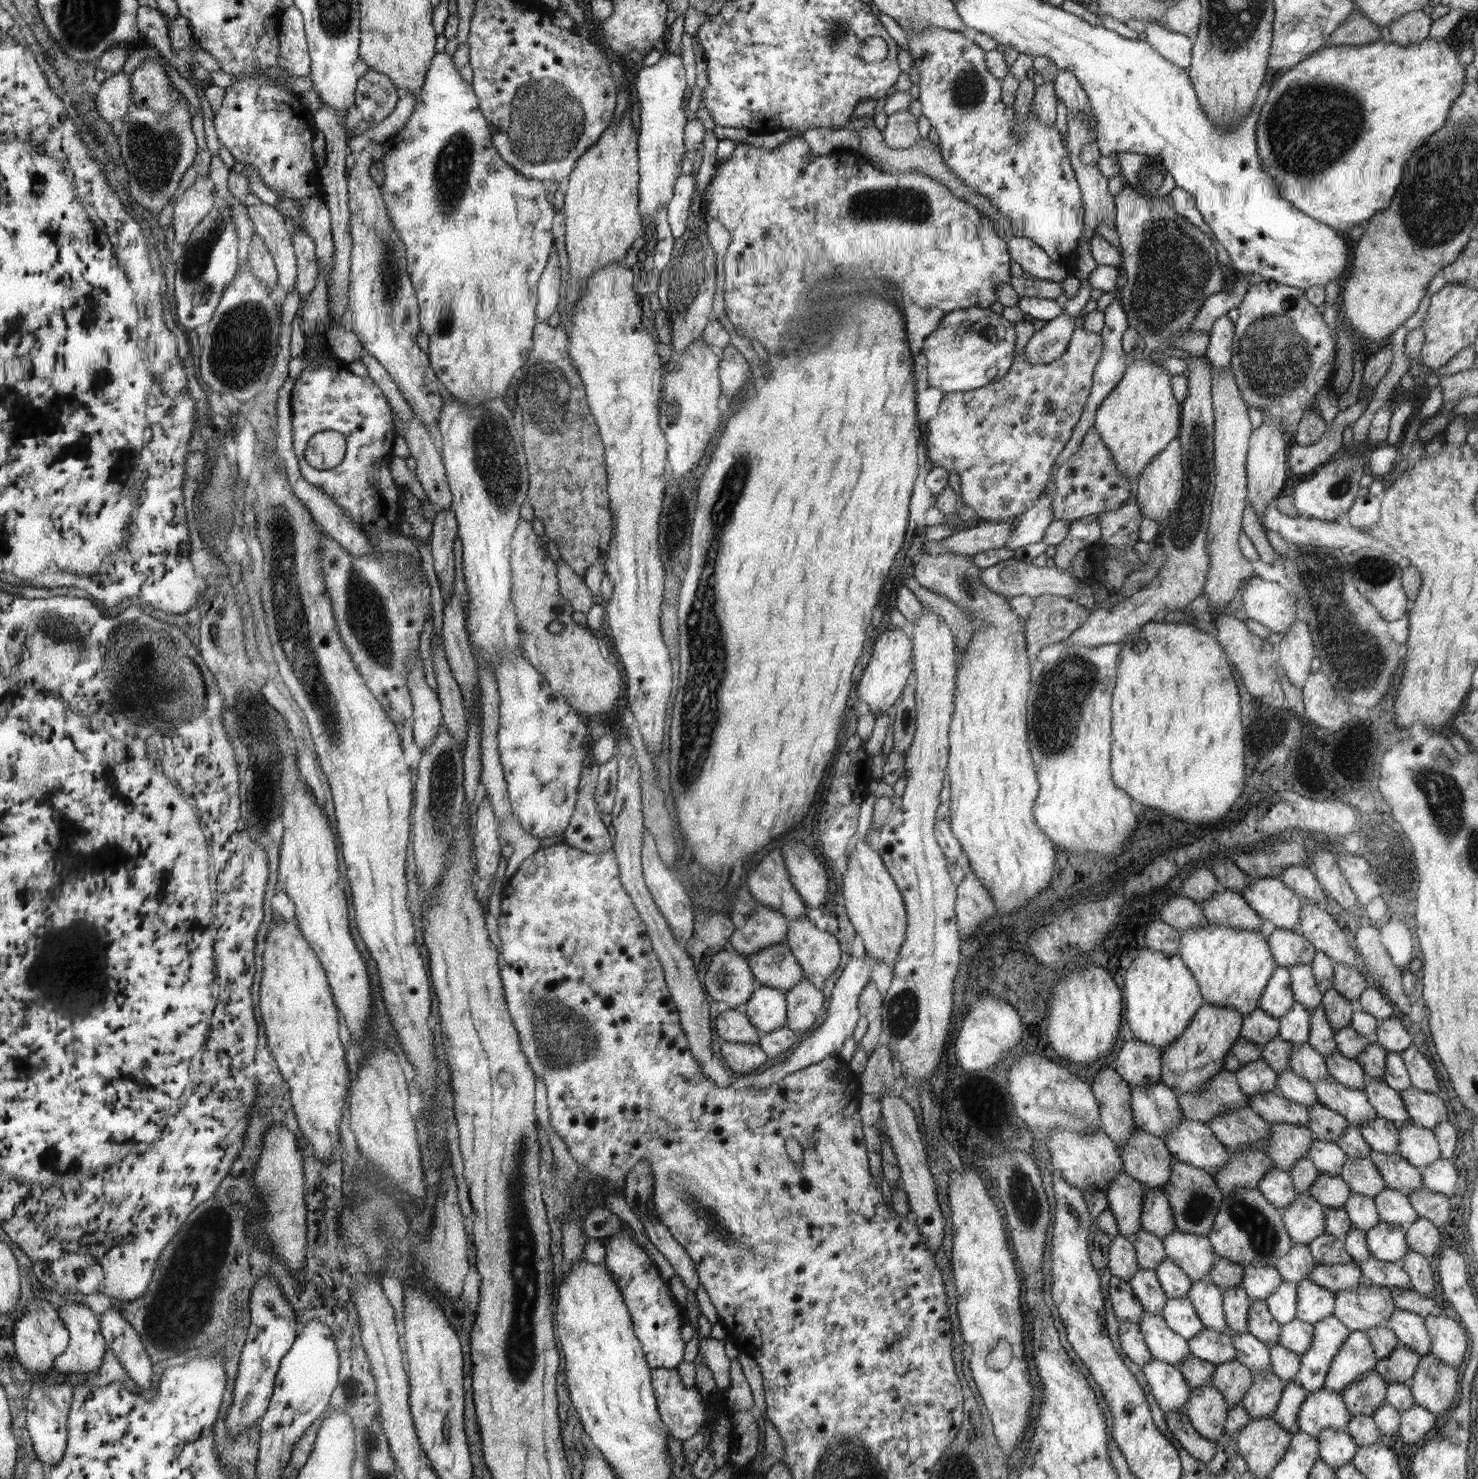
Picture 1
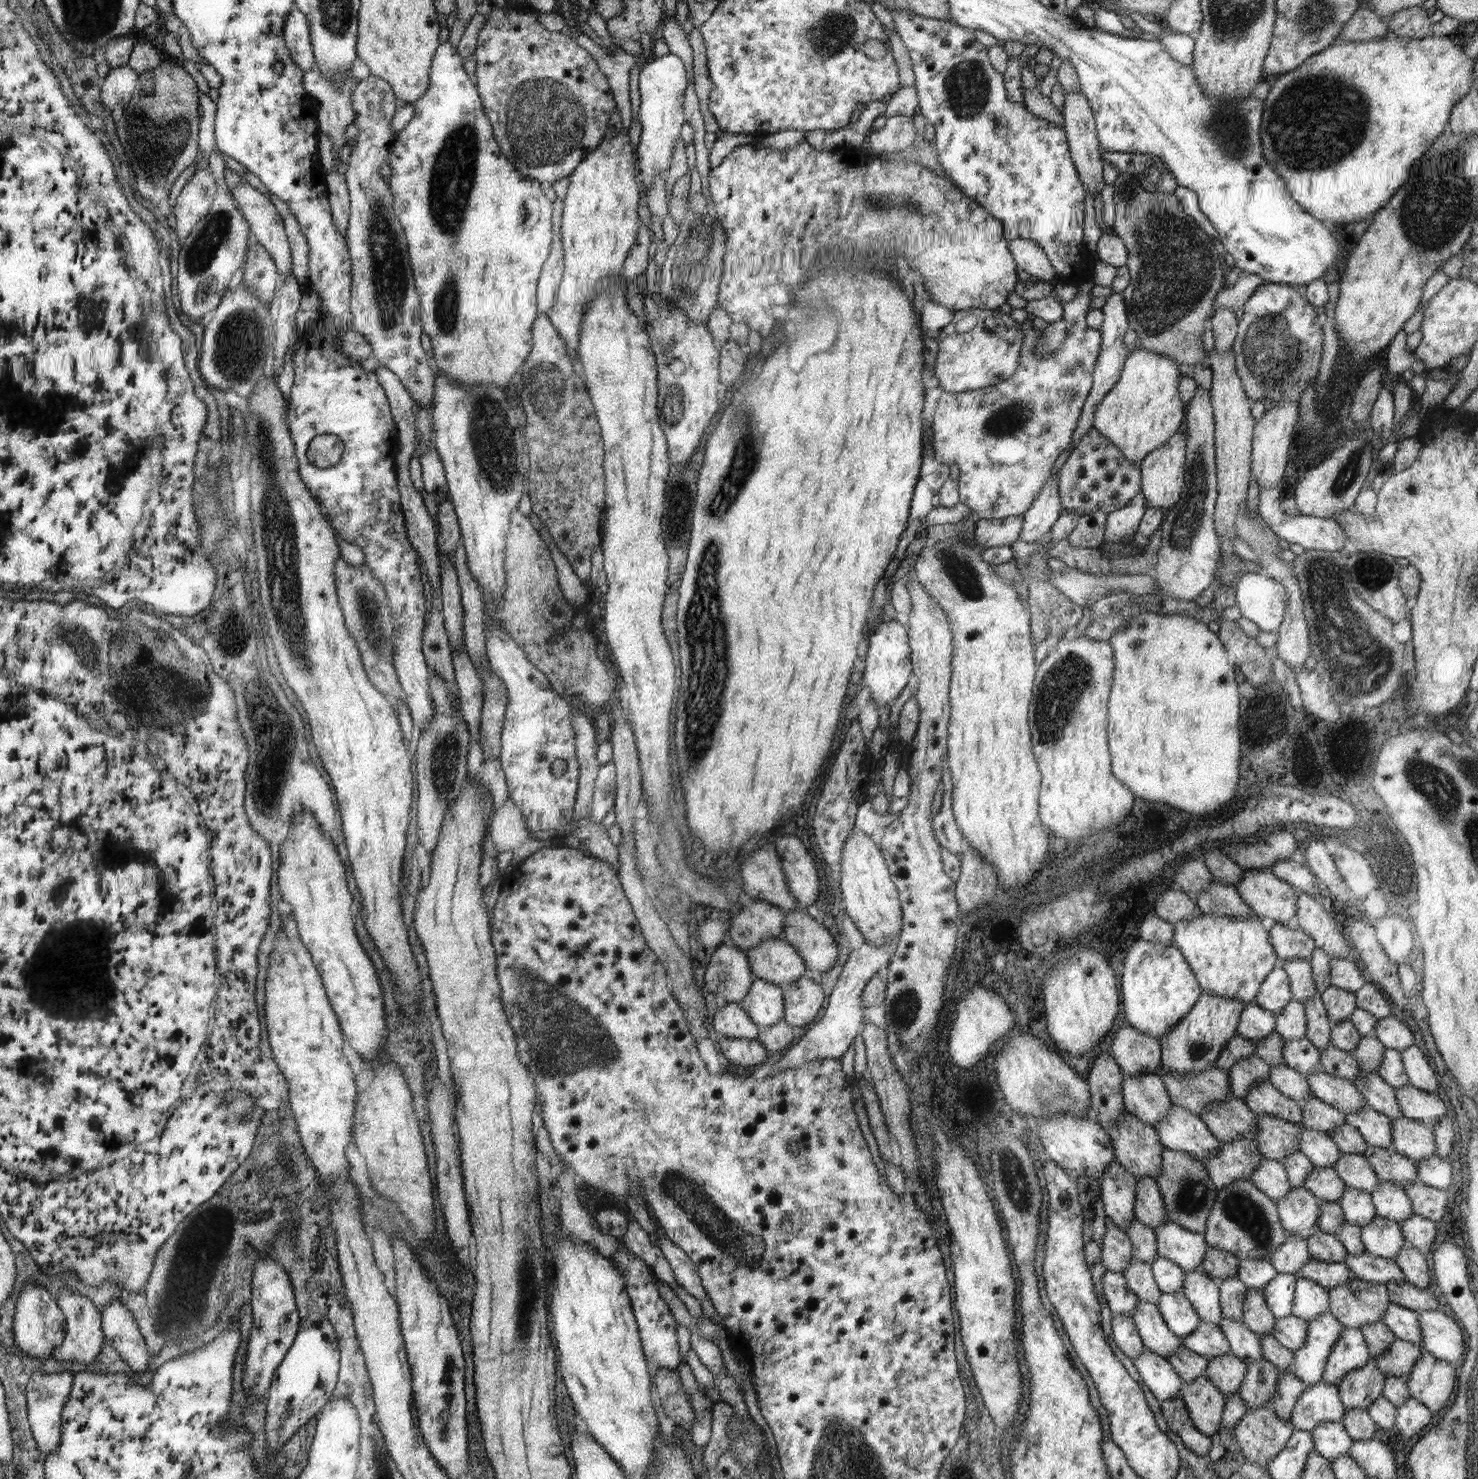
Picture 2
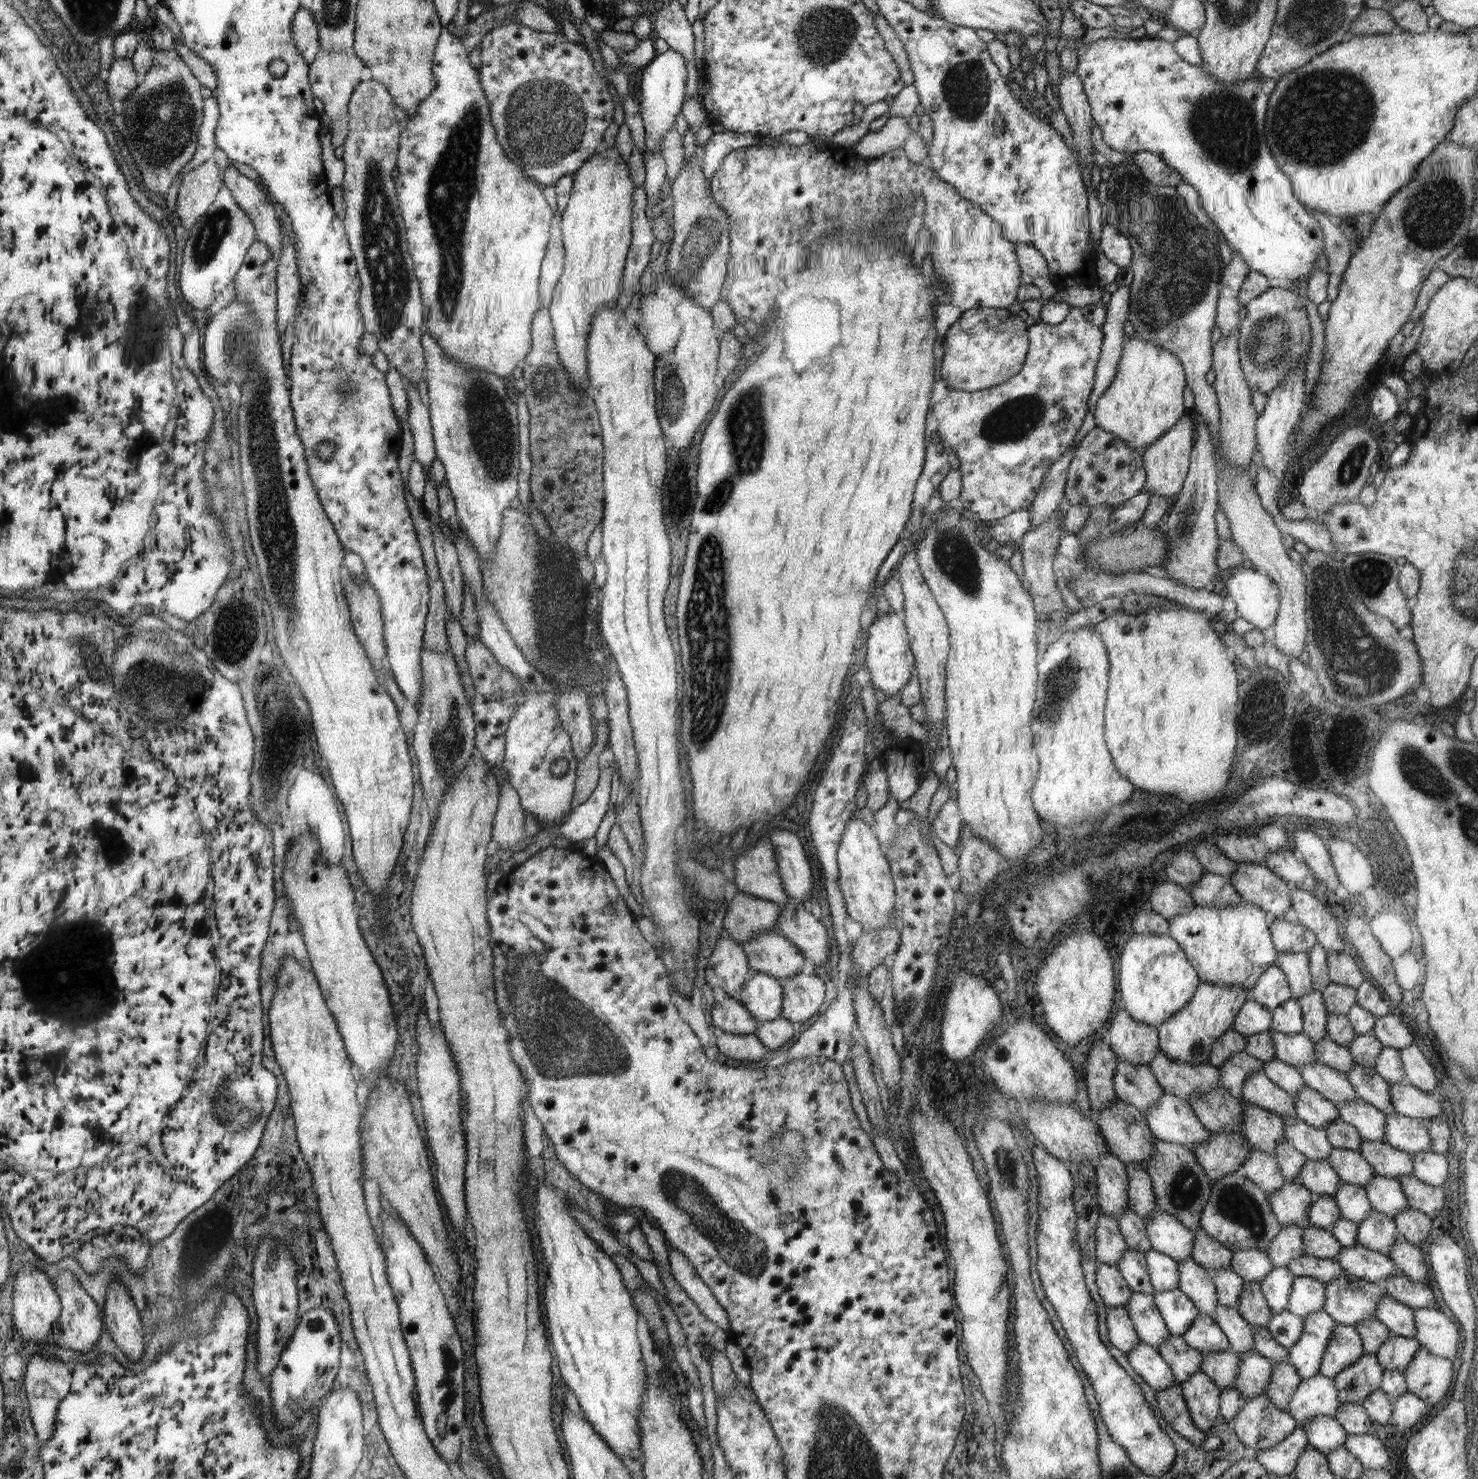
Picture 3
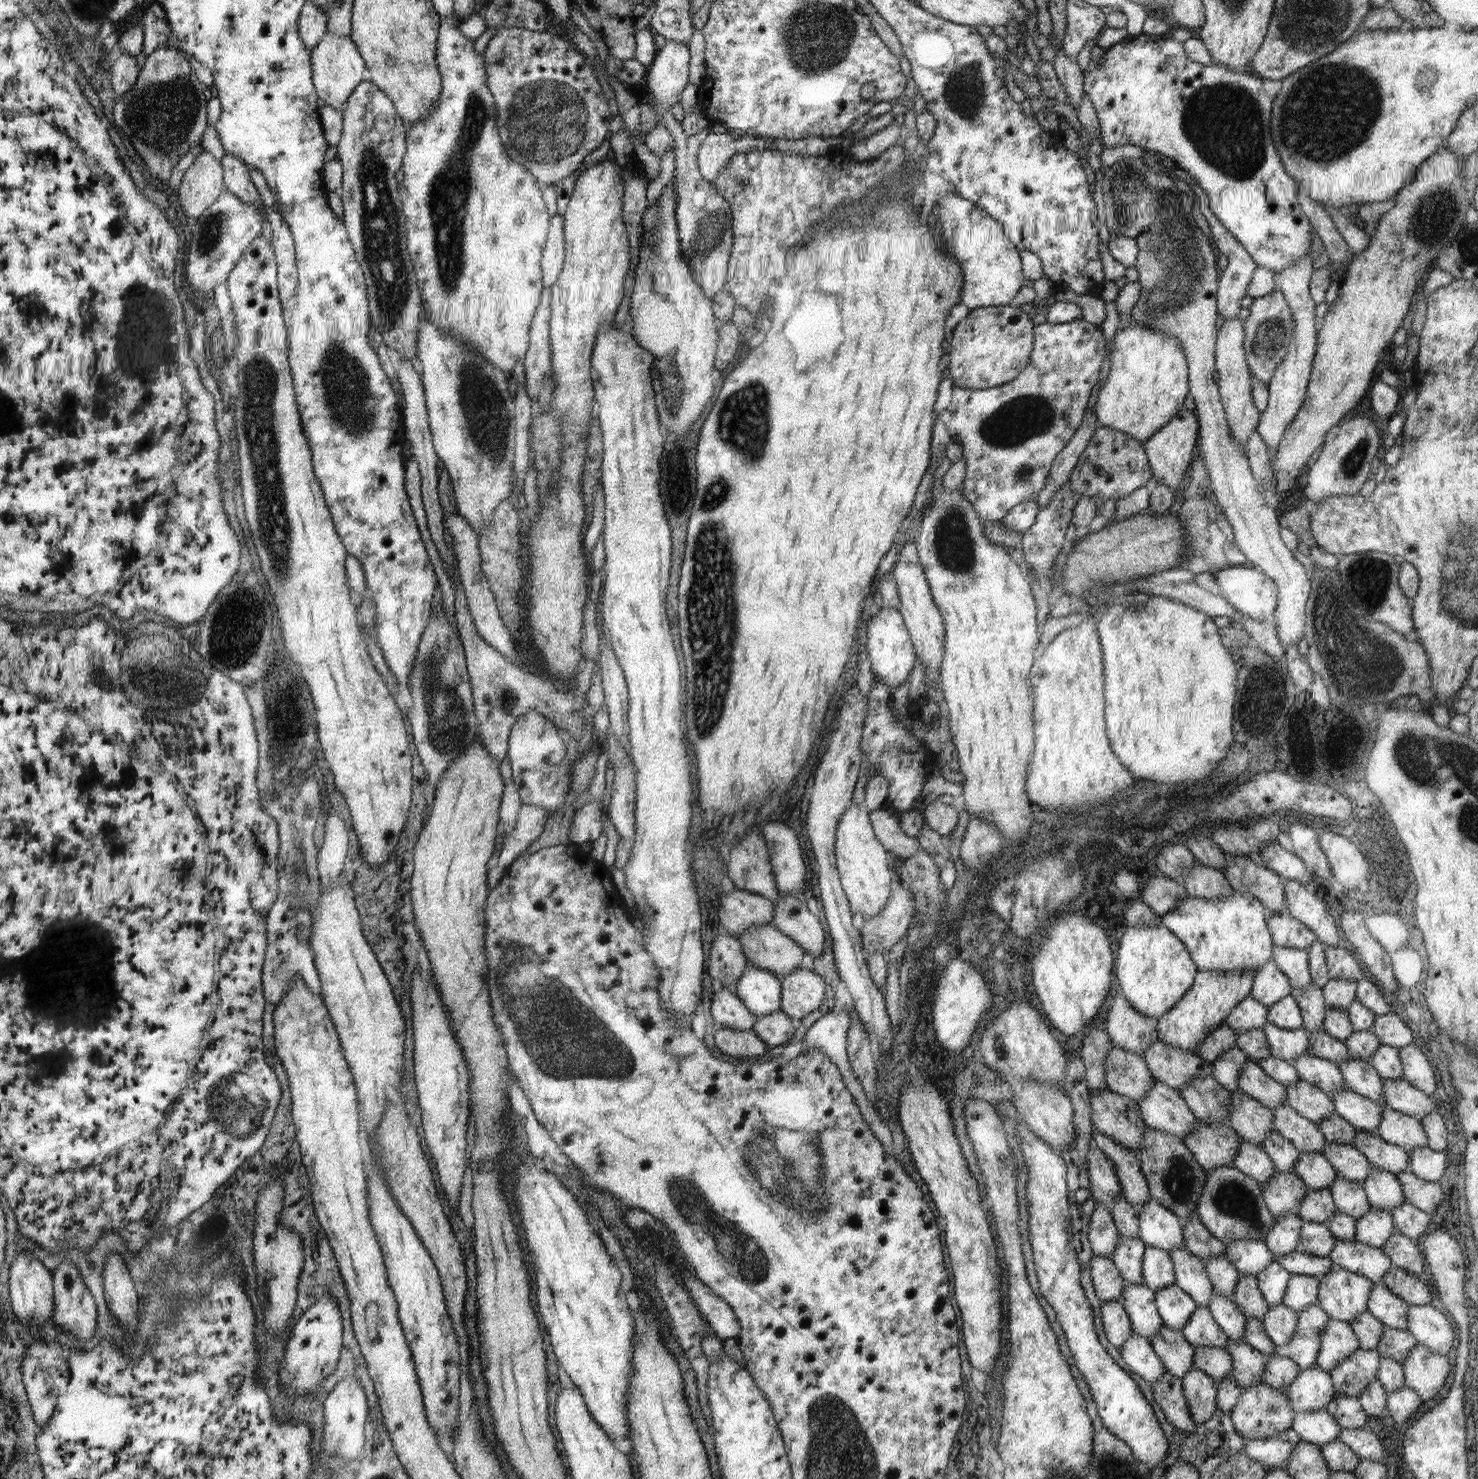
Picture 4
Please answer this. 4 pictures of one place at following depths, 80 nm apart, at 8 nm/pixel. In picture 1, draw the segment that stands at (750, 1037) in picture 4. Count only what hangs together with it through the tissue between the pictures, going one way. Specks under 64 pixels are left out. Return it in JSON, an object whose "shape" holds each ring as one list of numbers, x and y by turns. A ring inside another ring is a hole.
{"shape":[[720,1041,721,1053,726,1064,739,1076,754,1073,768,1058,760,1045]]}

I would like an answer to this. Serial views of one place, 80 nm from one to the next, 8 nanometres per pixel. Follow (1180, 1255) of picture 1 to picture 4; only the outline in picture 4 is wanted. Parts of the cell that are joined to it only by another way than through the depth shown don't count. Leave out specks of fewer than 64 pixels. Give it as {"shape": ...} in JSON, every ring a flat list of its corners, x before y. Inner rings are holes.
{"shape":[[1151,1198,1138,1208,1139,1237,1147,1247,1159,1247,1167,1252,1175,1248,1185,1247,1183,1222,1173,1212,1162,1206,1157,1200]]}

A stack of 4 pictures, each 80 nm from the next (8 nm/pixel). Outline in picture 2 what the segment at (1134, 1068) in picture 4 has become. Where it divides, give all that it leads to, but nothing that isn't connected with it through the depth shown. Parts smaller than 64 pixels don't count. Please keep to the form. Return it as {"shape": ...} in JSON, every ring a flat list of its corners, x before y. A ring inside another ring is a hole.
{"shape":[[1123,1074,1122,1094,1125,1110,1154,1127,1171,1110,1171,1096,1158,1074]]}

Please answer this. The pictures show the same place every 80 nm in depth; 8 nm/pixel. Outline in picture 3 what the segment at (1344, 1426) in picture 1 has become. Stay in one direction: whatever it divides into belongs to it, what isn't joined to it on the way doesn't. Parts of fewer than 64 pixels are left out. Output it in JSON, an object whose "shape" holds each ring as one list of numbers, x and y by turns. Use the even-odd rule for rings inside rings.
{"shape":[[1318,1374,1302,1379,1287,1411,1296,1419,1297,1427,1304,1427,1315,1416,1335,1417,1340,1406,1334,1380]]}

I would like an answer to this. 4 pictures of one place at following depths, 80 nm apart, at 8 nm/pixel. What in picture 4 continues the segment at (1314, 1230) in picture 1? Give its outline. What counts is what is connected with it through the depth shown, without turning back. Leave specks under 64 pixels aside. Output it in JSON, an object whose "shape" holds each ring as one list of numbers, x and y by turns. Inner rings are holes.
{"shape":[[1277,1172,1266,1185,1261,1184,1263,1197,1272,1216,1297,1213,1297,1206,1309,1191,1301,1178,1291,1172]]}

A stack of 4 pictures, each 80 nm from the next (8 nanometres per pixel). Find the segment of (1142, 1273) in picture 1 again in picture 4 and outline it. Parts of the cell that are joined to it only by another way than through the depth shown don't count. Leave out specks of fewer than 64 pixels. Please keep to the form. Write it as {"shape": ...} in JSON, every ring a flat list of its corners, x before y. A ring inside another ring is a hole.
{"shape":[[1119,1236,1119,1243,1110,1258,1122,1275,1125,1283,1143,1284,1142,1259,1146,1244,1140,1237]]}

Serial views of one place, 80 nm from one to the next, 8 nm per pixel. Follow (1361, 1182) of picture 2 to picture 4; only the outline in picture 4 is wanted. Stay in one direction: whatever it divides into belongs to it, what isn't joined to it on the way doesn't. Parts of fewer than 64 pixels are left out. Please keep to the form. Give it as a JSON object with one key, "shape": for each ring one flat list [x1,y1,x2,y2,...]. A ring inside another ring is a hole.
{"shape":[[1327,1142,1322,1154,1337,1170,1337,1176,1342,1176,1352,1182,1364,1181,1371,1171,1370,1162,1354,1145]]}

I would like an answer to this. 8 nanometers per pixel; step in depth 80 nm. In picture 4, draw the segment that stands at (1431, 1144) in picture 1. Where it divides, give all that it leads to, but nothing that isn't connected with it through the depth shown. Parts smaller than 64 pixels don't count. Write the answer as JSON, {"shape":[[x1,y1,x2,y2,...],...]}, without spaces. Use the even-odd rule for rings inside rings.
{"shape":[[1386,1105,1383,1107,1377,1135,1388,1144,1403,1147,1406,1152,1427,1146,1428,1142,1421,1119,1402,1114]]}

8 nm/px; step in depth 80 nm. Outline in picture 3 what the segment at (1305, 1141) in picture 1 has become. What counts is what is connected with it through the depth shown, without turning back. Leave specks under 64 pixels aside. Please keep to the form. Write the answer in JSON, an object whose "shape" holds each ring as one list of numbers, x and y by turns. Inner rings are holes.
{"shape":[[1240,1098,1244,1107,1244,1118,1240,1133,1260,1152,1272,1155,1279,1140,1285,1138,1285,1122,1275,1112,1250,1104]]}

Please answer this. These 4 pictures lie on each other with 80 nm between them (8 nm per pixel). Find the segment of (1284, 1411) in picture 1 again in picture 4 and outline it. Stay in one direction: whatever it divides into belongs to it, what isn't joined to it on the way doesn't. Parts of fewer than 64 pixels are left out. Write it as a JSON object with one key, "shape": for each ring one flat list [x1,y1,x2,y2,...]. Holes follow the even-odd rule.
{"shape":[[1278,1351,1275,1354,1266,1354,1262,1381,1273,1389,1287,1393,1290,1384,1298,1377,1299,1370,1298,1364,1286,1356,1280,1356]]}

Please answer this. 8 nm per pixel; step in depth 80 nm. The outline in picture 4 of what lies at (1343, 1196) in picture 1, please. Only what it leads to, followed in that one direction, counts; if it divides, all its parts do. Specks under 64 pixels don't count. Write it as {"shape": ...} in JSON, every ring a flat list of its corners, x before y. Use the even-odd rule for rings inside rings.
{"shape":[[1301,1152,1293,1173,1301,1178,1308,1190,1314,1191,1330,1189,1337,1177,1337,1170,1320,1152]]}

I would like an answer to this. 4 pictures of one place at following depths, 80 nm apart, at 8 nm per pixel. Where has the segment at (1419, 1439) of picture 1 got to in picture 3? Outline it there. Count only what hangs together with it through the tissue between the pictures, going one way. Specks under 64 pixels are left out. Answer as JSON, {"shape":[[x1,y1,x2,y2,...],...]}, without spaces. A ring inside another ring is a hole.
{"shape":[[1406,1392,1398,1399,1392,1399,1393,1406,1391,1423,1398,1427,1398,1431,1410,1431,1416,1424,1424,1422,1431,1407,1426,1405,1418,1396]]}

